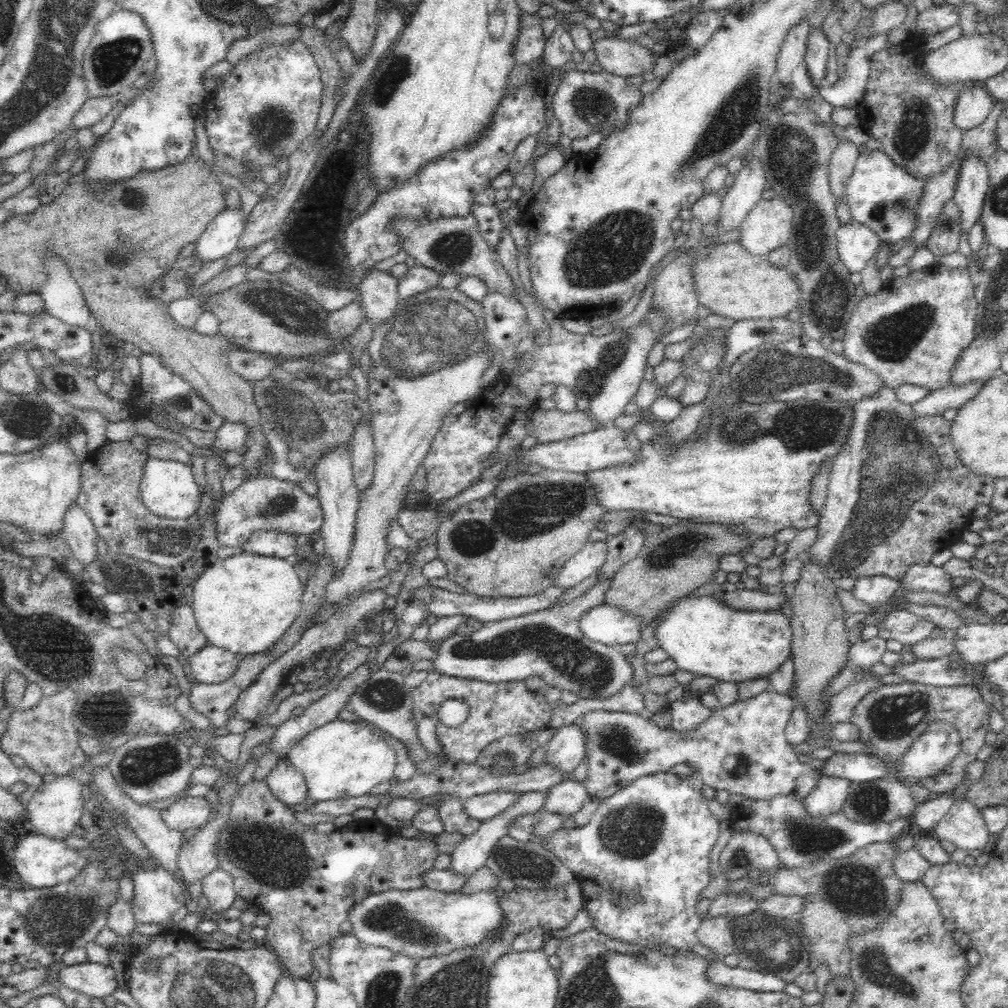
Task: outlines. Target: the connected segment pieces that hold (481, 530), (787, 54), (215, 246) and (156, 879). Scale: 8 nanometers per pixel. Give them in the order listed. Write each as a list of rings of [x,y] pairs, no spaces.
[[[531,470],[526,474],[518,474],[512,477],[506,476],[495,486],[488,497],[460,507],[450,518],[446,518],[444,522],[440,523],[440,526],[438,526],[434,532],[434,536],[436,537],[434,544],[437,547],[437,558],[447,569],[446,577],[448,580],[452,580],[452,582],[464,586],[468,592],[474,593],[475,595],[483,597],[504,596],[516,598],[538,594],[538,592],[542,592],[542,590],[550,587],[552,578],[558,574],[567,560],[584,547],[584,543],[588,541],[588,534],[594,530],[594,524],[596,524],[598,516],[602,516],[604,512],[604,507],[597,504],[594,488],[591,487],[591,483],[586,479],[584,473],[580,474],[560,470]]]
[[[807,22],[798,24],[798,27],[790,29],[781,46],[776,60],[776,80],[779,85],[788,89],[791,86],[792,74],[798,68],[798,65],[804,60],[807,47],[807,36],[811,29]]]
[[[242,203],[236,208],[226,206],[213,217],[197,238],[194,252],[204,263],[230,254],[232,250],[236,250],[245,226]]]
[[[136,866],[129,873],[134,898],[131,908],[138,923],[157,924],[170,920],[185,905],[182,882],[174,880],[162,867]]]

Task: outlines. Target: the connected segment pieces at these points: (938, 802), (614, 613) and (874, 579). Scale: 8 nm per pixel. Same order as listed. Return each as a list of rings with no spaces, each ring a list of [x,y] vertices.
[[[942,793],[924,802],[917,803],[911,816],[913,828],[917,831],[929,833],[938,824],[938,821],[946,816],[953,802],[951,793]]]
[[[602,604],[586,610],[578,622],[578,627],[580,627],[580,633],[590,641],[617,647],[620,644],[628,644],[628,642],[636,643],[640,638],[640,629],[643,626],[634,615],[627,615],[612,605]]]
[[[876,575],[857,578],[850,591],[870,608],[883,609],[898,587],[898,579]]]

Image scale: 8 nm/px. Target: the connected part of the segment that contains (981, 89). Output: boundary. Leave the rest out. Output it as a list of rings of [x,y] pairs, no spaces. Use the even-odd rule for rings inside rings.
[[[968,81],[961,84],[960,88],[954,104],[953,121],[962,132],[965,132],[988,118],[996,100],[987,92],[982,82]]]

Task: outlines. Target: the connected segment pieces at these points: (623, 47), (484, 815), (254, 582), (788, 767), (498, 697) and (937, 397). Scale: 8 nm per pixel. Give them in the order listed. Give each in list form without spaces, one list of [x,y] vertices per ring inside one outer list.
[[[614,34],[592,40],[592,47],[603,71],[622,77],[642,75],[652,69],[652,50],[634,39],[620,40]]]
[[[494,790],[494,792],[476,794],[462,800],[462,805],[468,816],[483,821],[504,813],[523,794],[524,792],[512,792],[511,790]]]
[[[242,550],[208,568],[193,586],[193,603],[206,644],[189,658],[197,682],[224,682],[239,667],[240,656],[268,650],[301,611],[302,582],[291,560]]]
[[[766,690],[752,699],[723,706],[687,733],[659,728],[647,713],[587,712],[580,718],[589,764],[583,784],[589,795],[602,799],[638,777],[668,772],[675,764],[690,762],[698,767],[706,786],[740,794],[744,799],[768,800],[778,795],[805,799],[817,787],[822,773],[800,762],[786,738],[785,726],[795,704],[784,694]]]
[[[428,671],[420,686],[412,689],[412,695],[418,716],[436,715],[440,704],[452,698],[462,699],[470,707],[470,714],[464,724],[456,728],[448,728],[442,723],[436,725],[435,733],[442,746],[441,755],[450,763],[474,763],[484,747],[499,738],[516,736],[524,730],[539,732],[548,726],[553,713],[553,706],[548,704],[546,696],[530,690],[525,680],[484,682]]]
[[[978,381],[962,387],[948,383],[938,390],[929,391],[922,400],[910,404],[910,407],[912,407],[913,414],[918,417],[940,415],[946,408],[960,408],[966,400],[970,400],[982,388],[984,383],[985,381]]]

